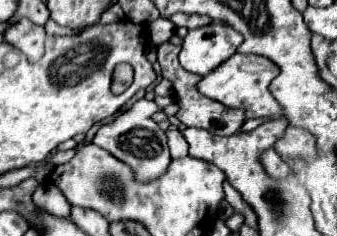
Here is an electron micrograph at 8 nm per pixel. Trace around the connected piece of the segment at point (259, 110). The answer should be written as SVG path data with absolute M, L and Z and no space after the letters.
M236 52L236 56L232 56L232 60L226 60L220 68L216 68L216 72L210 72L208 76L204 76L196 84L196 88L204 96L224 104L226 108L242 108L246 112L246 120L250 120L250 118L278 120L278 118L286 118L286 114L284 114L284 108L280 104L276 104L274 96L268 90L268 86L276 74L278 74L278 66L272 60L268 60L266 56Z

